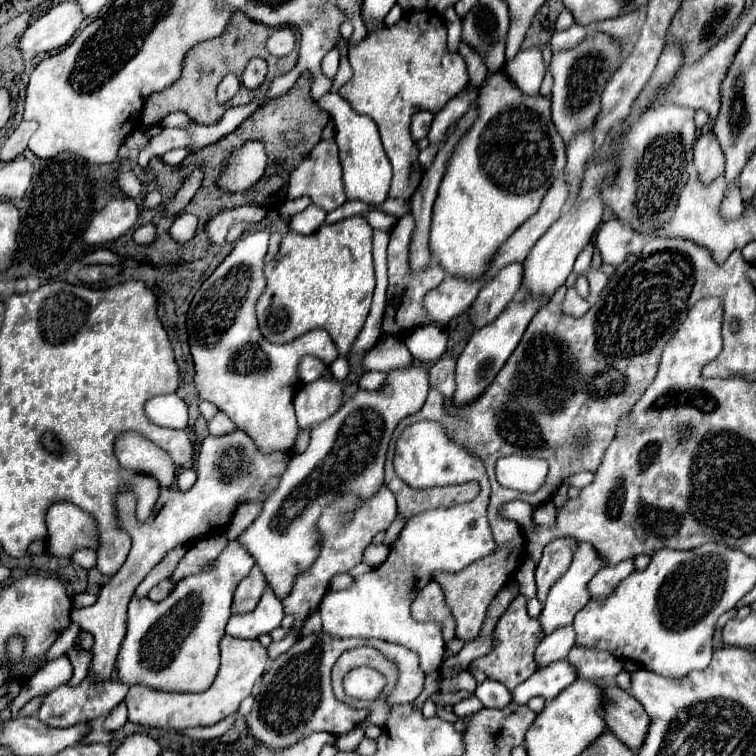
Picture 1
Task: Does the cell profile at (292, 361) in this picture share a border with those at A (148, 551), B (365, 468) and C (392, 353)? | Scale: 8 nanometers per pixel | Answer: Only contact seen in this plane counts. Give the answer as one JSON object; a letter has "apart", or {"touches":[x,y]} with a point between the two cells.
{"A":{"touches":[257,444]},"B":{"touches":[331,416]},"C":{"touches":[362,361]}}

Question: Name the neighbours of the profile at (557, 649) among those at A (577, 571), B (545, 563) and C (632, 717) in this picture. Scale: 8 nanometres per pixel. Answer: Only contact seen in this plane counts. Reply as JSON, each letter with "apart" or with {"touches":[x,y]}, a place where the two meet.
{"A":{"touches":[558,627]},"B":"apart","C":"apart"}

